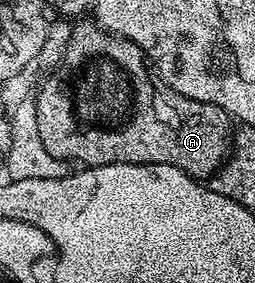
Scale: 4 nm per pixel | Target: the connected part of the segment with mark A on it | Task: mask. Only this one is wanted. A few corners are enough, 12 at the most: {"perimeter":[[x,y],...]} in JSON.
{"perimeter":[[84,18],[35,95],[65,162],[207,181],[234,120]]}

